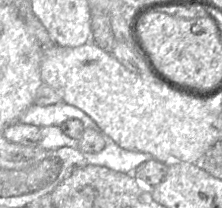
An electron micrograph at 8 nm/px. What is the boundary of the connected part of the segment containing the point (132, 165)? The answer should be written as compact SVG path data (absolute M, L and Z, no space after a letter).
M104 136L104 139L106 144L100 152L83 153L87 164L103 166L116 172L130 174L144 162L154 159L151 154L125 150L107 136Z

